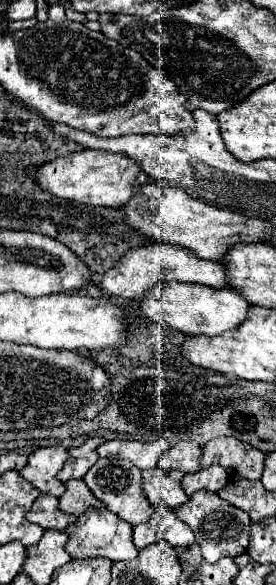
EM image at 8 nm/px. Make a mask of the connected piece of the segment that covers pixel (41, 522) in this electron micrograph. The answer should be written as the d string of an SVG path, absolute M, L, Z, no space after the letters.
M39 495L39 499L33 503L31 511L27 513L27 521L37 523L39 527L65 531L71 523L77 521L77 517L71 517L57 507L57 499L53 495Z

